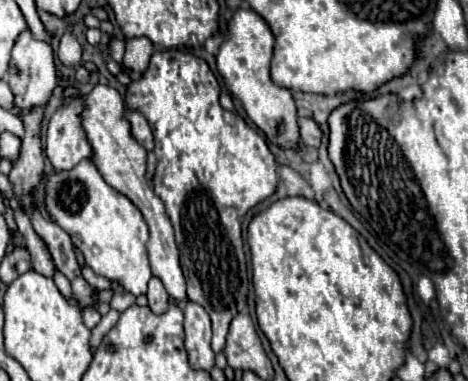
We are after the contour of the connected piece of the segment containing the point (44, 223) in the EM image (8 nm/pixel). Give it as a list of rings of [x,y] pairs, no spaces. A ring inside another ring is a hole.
[[[30,206],[28,212],[30,212],[32,228],[36,230],[38,236],[44,238],[56,268],[72,282],[76,276],[80,276],[80,266],[76,262],[76,254],[69,234],[58,228],[54,222],[50,222],[48,218],[42,218],[36,206]]]

